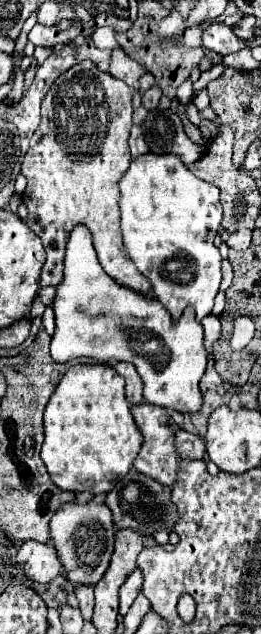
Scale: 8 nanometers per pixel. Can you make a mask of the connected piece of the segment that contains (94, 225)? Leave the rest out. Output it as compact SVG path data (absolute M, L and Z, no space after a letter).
M90 60L76 64L68 72L60 74L56 82L52 84L50 92L42 100L42 122L38 130L34 132L30 140L30 148L22 160L22 174L28 178L28 186L24 190L24 204L28 208L26 224L38 234L46 248L46 264L42 268L40 286L58 286L62 282L62 266L64 266L64 252L66 242L70 236L70 230L76 224L82 224L90 230L94 238L94 248L98 252L98 260L104 268L104 272L118 282L124 288L130 288L138 294L148 296L150 282L138 274L138 268L130 262L130 256L126 254L126 248L122 244L122 232L120 232L120 190L118 182L126 174L130 166L130 150L128 150L128 136L132 128L132 92L130 88L112 78L106 72L100 72L96 64Z

